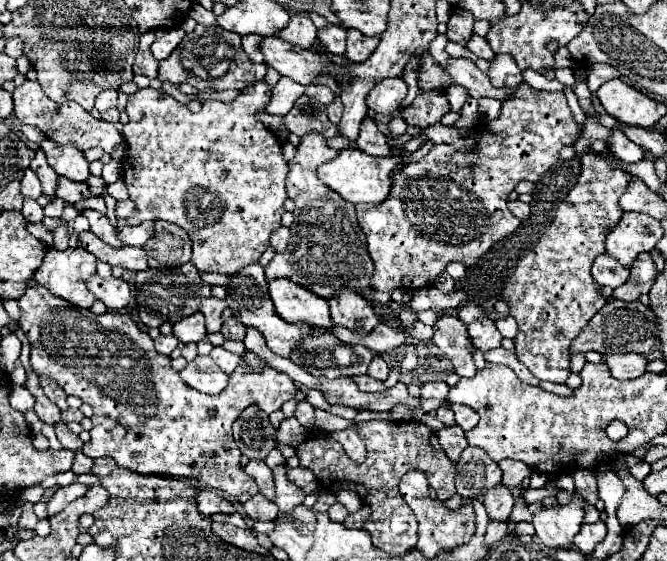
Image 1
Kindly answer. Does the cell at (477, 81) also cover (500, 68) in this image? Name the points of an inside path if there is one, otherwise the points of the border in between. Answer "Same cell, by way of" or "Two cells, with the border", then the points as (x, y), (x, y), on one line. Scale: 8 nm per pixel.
Two cells, with the border (487, 73), (487, 76), (489, 77), (489, 80), (491, 81), (491, 84), (493, 86), (496, 86), (497, 88), (513, 87), (516, 89)

